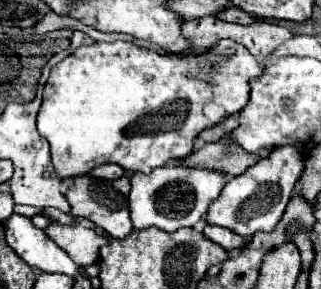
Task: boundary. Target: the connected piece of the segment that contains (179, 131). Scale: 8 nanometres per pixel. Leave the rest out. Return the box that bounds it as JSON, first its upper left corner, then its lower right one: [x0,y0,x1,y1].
[38,39,262,177]

